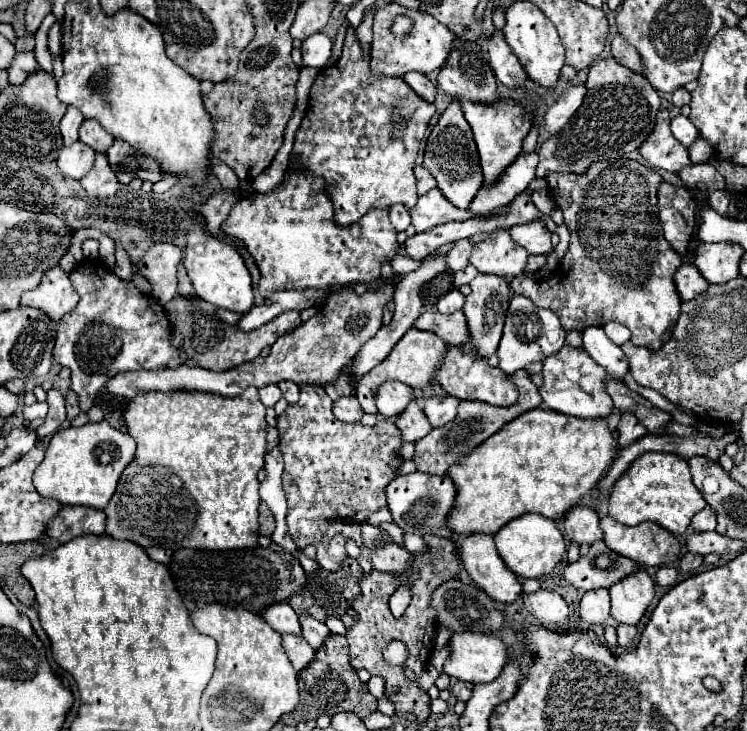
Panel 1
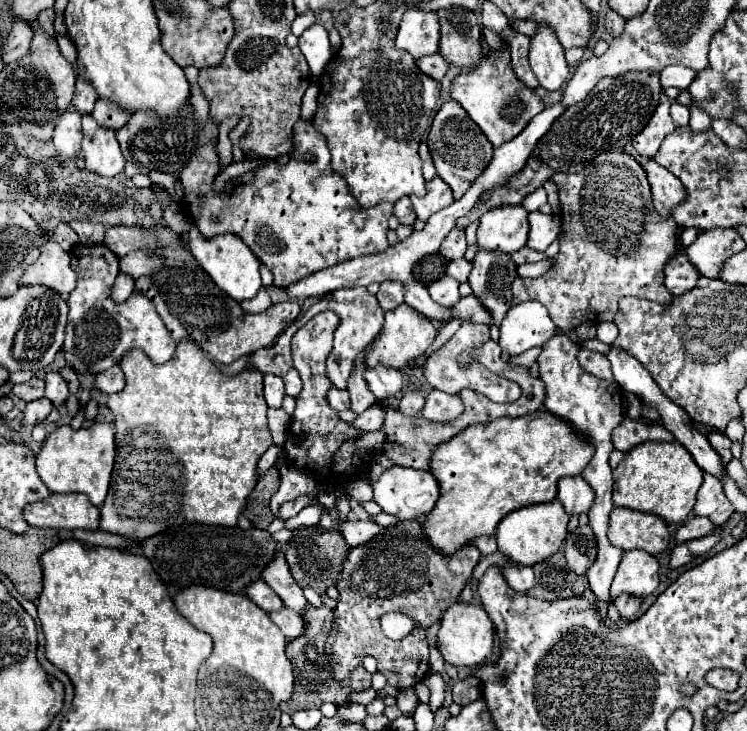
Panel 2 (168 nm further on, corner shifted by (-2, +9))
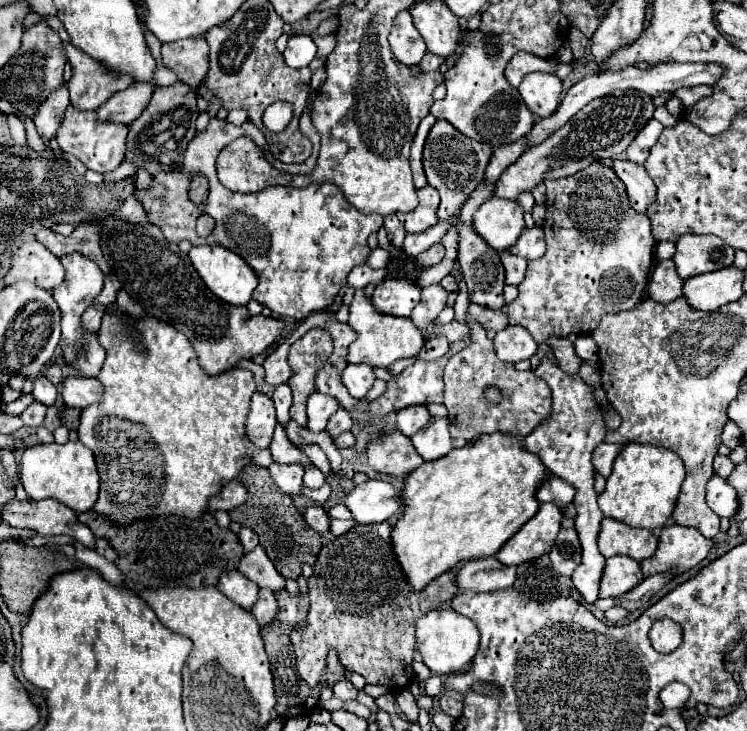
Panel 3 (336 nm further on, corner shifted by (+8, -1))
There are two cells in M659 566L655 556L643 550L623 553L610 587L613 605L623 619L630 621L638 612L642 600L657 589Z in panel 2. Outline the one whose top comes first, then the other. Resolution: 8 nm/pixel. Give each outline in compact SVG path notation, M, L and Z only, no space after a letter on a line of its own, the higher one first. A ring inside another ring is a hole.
M643 550L625 551L610 587L611 598L623 594L645 599L659 585L660 564Z
M626 594L612 598L612 600L615 609L621 614L621 617L623 619L628 619L629 621L638 612L640 605L642 604L642 599Z

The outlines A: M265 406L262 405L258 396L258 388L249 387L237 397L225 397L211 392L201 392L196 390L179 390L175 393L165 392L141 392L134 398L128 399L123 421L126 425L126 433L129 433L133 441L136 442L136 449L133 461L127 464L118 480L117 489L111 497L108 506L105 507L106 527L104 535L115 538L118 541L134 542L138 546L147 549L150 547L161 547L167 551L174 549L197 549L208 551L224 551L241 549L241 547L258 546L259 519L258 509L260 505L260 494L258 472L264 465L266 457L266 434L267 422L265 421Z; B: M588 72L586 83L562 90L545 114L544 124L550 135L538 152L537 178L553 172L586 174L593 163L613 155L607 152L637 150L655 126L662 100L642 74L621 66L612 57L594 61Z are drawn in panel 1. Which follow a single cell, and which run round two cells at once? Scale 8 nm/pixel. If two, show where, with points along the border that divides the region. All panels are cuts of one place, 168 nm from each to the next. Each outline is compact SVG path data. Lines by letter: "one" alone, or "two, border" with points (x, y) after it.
A: one
B: two, border (586, 83), (586, 91), (580, 105), (564, 126), (550, 135)

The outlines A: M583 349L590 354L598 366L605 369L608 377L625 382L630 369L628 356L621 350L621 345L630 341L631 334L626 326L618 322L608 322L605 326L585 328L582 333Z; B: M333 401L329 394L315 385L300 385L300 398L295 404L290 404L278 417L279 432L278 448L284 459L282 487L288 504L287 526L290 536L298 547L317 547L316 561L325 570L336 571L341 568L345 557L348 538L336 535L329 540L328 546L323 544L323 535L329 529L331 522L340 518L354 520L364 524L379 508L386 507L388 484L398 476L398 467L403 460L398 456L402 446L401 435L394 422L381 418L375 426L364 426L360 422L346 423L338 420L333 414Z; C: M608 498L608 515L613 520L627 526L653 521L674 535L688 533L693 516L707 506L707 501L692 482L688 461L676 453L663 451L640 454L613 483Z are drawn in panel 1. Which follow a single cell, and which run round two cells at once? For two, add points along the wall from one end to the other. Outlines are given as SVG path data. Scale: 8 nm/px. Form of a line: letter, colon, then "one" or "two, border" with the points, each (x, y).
A: two, border (602, 326), (605, 336), (620, 346)
B: one
C: one

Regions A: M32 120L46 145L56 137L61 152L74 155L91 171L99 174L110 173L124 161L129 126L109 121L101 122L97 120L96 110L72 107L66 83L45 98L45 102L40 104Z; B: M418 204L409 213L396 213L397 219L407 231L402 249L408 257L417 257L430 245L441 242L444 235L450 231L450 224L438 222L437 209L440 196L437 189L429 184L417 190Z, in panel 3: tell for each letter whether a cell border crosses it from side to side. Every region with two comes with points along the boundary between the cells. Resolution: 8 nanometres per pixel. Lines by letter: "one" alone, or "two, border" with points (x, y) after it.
A: two, border (69, 103), (62, 114), (55, 136)
B: two, border (437, 221), (422, 232), (407, 234)

